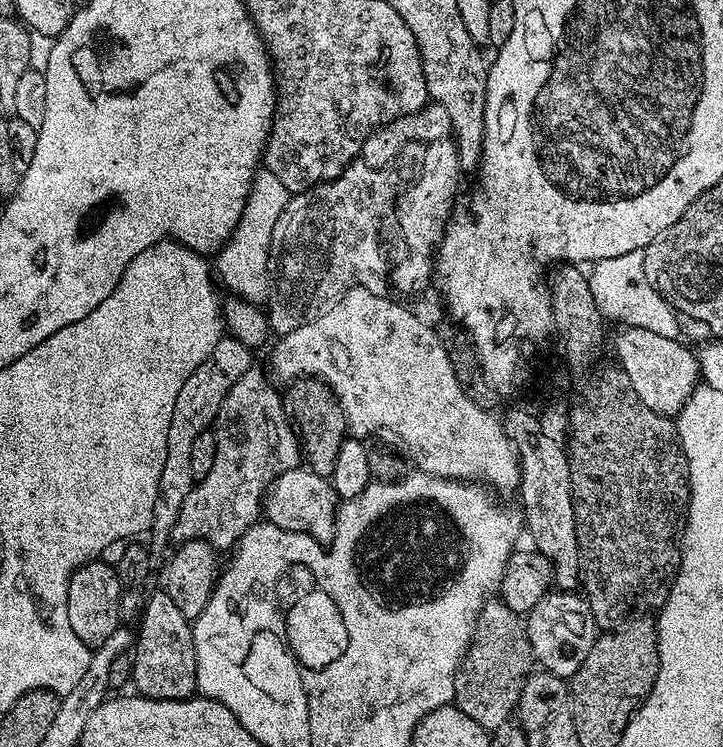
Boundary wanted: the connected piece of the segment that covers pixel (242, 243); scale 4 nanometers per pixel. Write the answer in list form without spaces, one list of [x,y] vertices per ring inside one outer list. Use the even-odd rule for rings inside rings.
[[[266,170],[256,173],[252,182],[252,189],[248,195],[248,205],[240,219],[240,225],[233,232],[231,240],[224,245],[222,257],[228,262],[228,288],[237,297],[243,298],[251,304],[260,306],[267,301],[270,287],[270,257],[268,247],[272,241],[274,222],[278,222],[278,214],[284,212],[290,193],[274,174]]]

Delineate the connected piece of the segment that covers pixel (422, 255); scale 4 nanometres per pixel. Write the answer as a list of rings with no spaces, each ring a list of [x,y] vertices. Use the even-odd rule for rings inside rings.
[[[449,138],[429,143],[423,150],[425,150],[424,161],[420,164],[420,173],[417,174],[416,181],[405,192],[403,189],[399,193],[394,204],[394,221],[396,220],[397,226],[400,227],[400,232],[404,235],[404,244],[408,247],[408,253],[397,264],[395,261],[390,272],[390,284],[393,284],[400,292],[420,292],[427,286],[428,280],[430,284],[433,279],[434,249],[437,247],[438,241],[451,219],[454,211],[452,203],[456,200],[456,191],[459,190],[460,179],[462,179],[455,139]]]

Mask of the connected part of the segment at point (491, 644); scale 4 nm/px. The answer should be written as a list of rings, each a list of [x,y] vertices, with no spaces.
[[[490,599],[478,614],[472,644],[456,672],[455,707],[474,718],[478,726],[489,730],[509,723],[517,711],[521,687],[533,668],[534,657],[525,617],[510,610],[503,600]]]

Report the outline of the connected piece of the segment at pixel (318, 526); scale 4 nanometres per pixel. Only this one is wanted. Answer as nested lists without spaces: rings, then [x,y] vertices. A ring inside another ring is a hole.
[[[307,466],[286,470],[273,482],[264,498],[263,515],[267,523],[278,526],[282,530],[301,532],[312,536],[319,544],[329,545],[336,535],[336,513],[338,497],[332,488],[331,479],[319,476]]]

